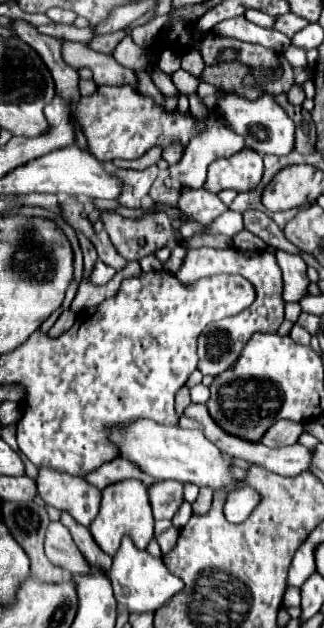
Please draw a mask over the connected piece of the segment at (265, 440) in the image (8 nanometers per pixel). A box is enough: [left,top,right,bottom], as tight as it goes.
[262,420,304,448]

